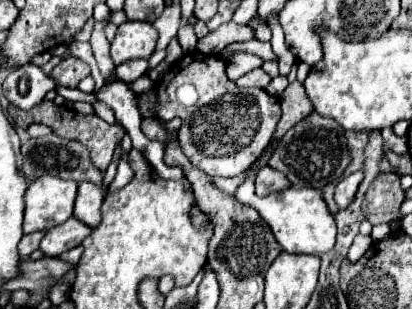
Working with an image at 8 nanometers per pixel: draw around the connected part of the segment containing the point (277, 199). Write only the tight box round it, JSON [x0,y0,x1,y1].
[237,141,336,255]

